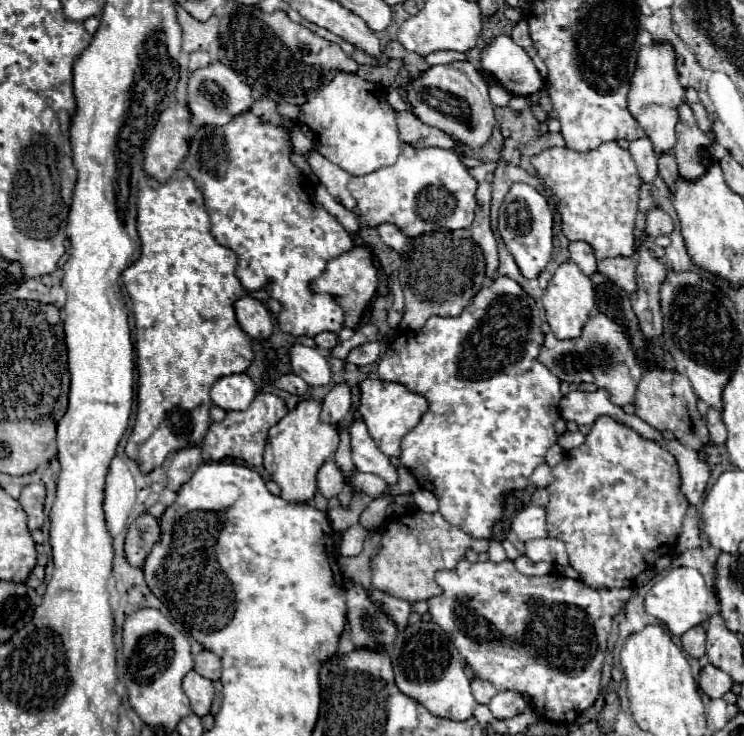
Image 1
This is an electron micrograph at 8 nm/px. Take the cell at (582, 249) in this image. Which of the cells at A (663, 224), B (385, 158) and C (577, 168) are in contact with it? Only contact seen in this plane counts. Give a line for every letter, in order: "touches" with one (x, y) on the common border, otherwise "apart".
A: apart
B: apart
C: touches (589, 245)

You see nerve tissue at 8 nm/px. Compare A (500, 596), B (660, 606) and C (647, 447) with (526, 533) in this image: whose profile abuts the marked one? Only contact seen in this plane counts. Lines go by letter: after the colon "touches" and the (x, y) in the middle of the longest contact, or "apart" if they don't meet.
A: apart
B: apart
C: touches (546, 522)

